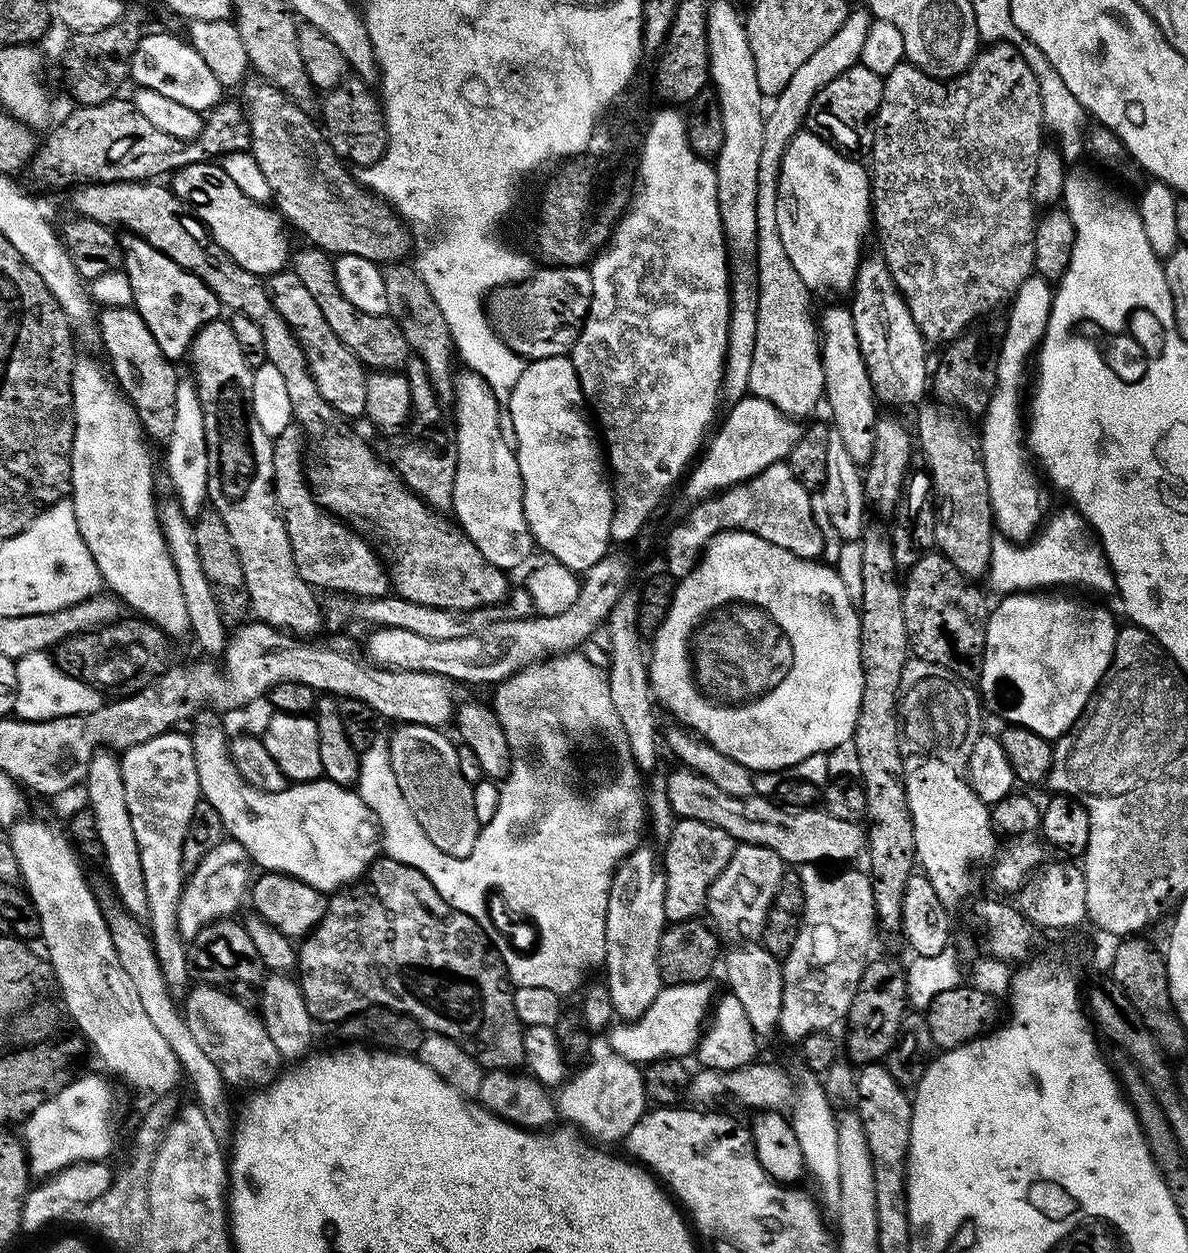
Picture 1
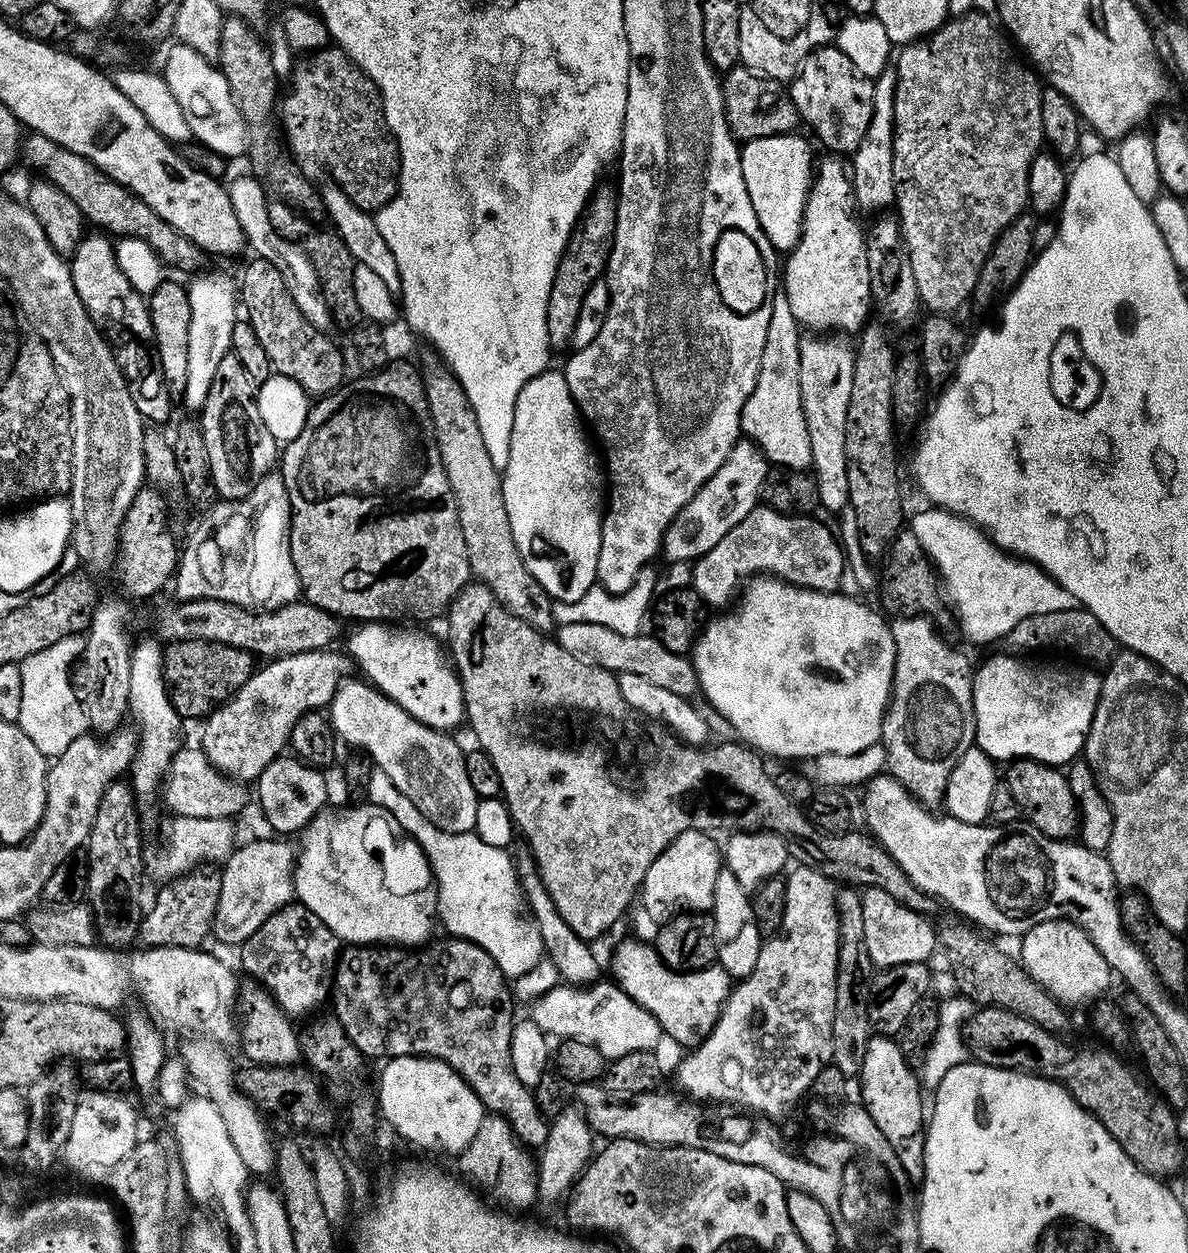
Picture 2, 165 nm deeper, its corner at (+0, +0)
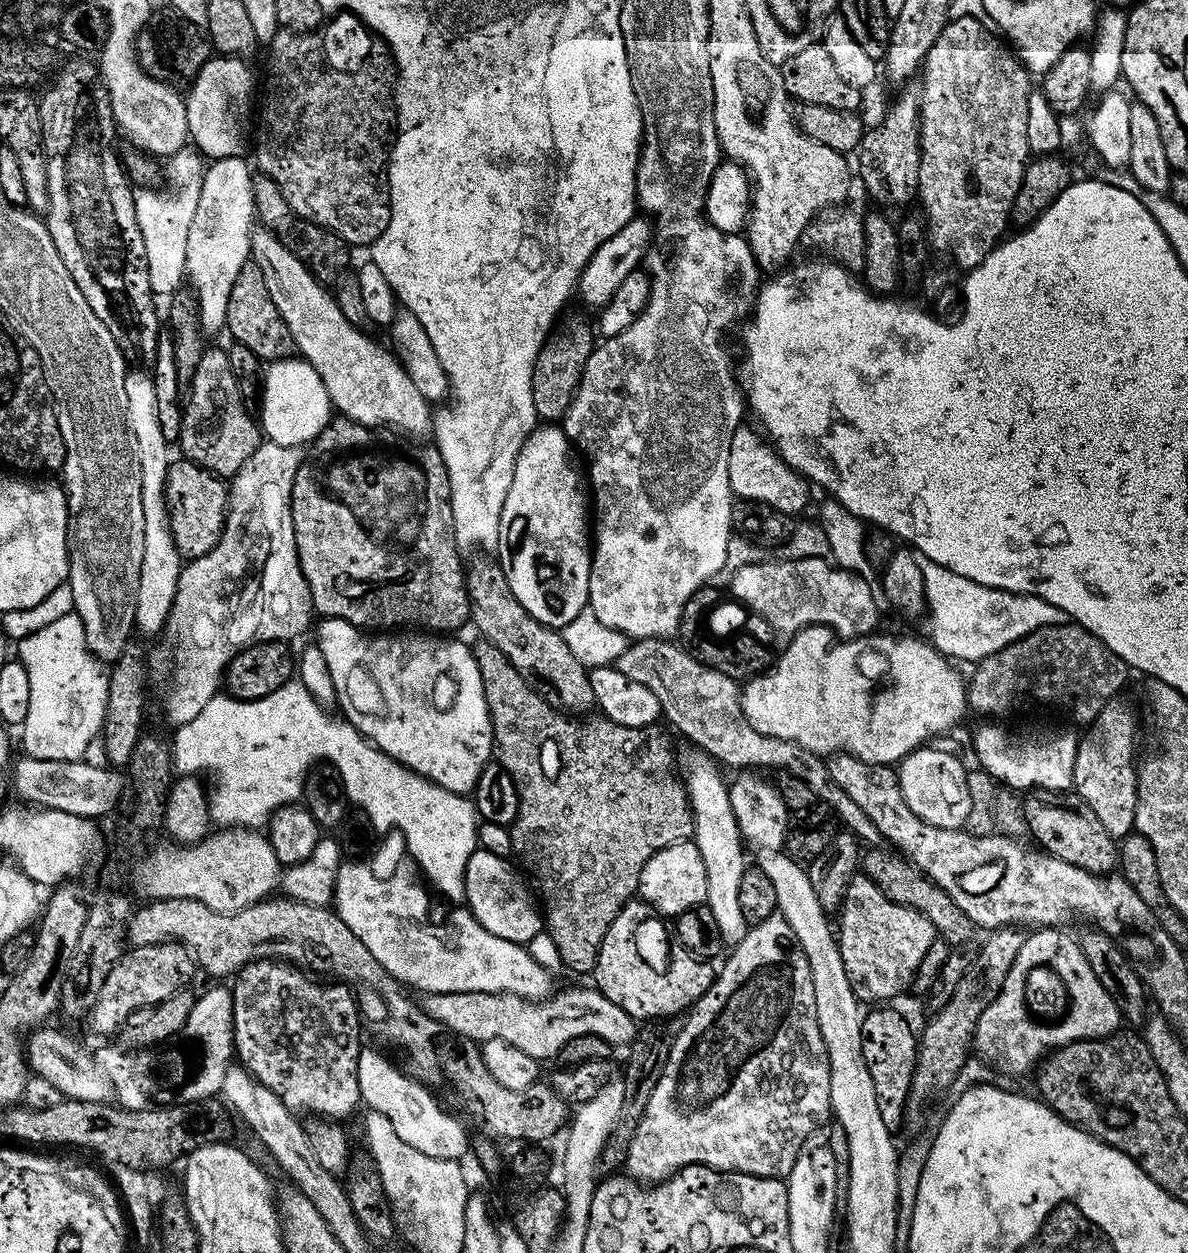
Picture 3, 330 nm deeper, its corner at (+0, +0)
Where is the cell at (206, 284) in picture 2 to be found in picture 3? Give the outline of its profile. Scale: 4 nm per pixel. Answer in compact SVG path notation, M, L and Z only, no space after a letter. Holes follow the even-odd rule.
M231 156L230 158L222 158L221 160L212 160L211 163L209 163L207 165L207 167L205 167L204 181L202 182L202 194L198 198L198 210L194 210L194 222L190 222L190 235L188 235L186 238L186 266L184 267L184 270L186 273L186 280L189 285L192 283L192 285L190 285L190 288L191 288L191 291L195 295L196 302L197 302L198 306L200 307L200 326L201 326L201 328L204 329L205 333L208 333L208 334L212 334L212 332L218 331L219 328L221 331L221 329L223 329L225 327L225 325L226 325L226 306L230 302L230 290L234 286L234 282L238 278L238 274L242 270L242 266L246 263L249 263L249 260L250 260L250 257L252 254L252 234L254 231L254 221L256 220L256 207L254 206L254 190L252 189L252 178L253 178L254 172L253 172L253 169L250 167L250 164L249 164L250 169L248 169L248 164L246 161L247 161L247 159L245 159L244 156Z

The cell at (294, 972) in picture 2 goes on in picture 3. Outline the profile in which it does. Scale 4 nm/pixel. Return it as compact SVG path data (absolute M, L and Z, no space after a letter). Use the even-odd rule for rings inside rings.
M255 959L241 968L240 981L230 988L235 1053L253 1078L273 1091L292 1113L316 1113L344 1122L362 1104L358 1090L360 1008L347 984L319 984L307 971L299 970L304 971L279 959Z

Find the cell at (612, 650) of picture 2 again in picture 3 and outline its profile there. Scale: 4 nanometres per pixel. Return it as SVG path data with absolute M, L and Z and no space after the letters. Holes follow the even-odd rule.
M668 638L655 640L633 639L619 654L614 666L626 678L634 678L634 682L642 682L660 703L663 719L669 720L688 740L693 740L697 749L703 750L721 765L729 764L735 770L783 770L790 774L798 774L810 790L814 790L817 801L829 804L840 815L845 829L853 833L858 841L868 846L880 846L885 843L884 836L862 814L862 806L834 782L828 773L828 765L816 753L806 750L789 740L774 738L762 734L754 728L744 713L742 688L737 680L706 666L701 660L692 657L679 643Z

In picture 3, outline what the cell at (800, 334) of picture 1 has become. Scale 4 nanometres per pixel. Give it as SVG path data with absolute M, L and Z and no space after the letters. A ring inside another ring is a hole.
M747 426L737 428L730 442L730 486L733 497L754 500L757 504L769 504L778 512L797 514L808 504L809 481L793 470L780 457L780 453L759 431L751 432ZM760 436L761 440L760 440Z

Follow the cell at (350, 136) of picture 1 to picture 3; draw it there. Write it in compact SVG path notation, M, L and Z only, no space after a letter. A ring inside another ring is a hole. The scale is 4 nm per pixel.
M341 10L335 13L323 27L314 32L291 32L280 28L279 32L274 34L273 40L267 44L266 52L268 52L268 65L264 68L264 97L261 100L259 97L258 100L258 127L254 132L254 152L256 148L257 164L255 167L276 183L278 190L282 190L282 198L286 198L290 210L294 210L302 218L315 224L324 225L325 228L329 228L334 234L342 237L350 246L372 245L386 230L392 209L388 193L388 154L390 141L394 136L396 109L394 107L394 80L390 75L388 45L354 13Z

